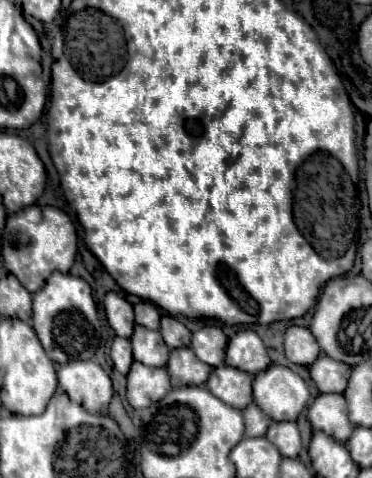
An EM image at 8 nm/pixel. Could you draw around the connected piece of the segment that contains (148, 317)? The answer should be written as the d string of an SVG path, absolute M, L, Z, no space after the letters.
M141 301L135 305L135 323L137 325L149 327L149 329L159 329L159 319L161 319L161 313L153 303Z

